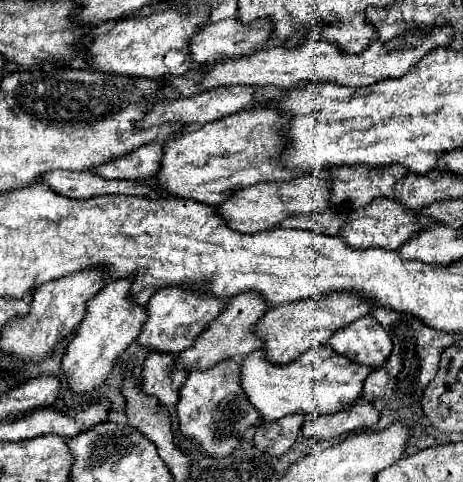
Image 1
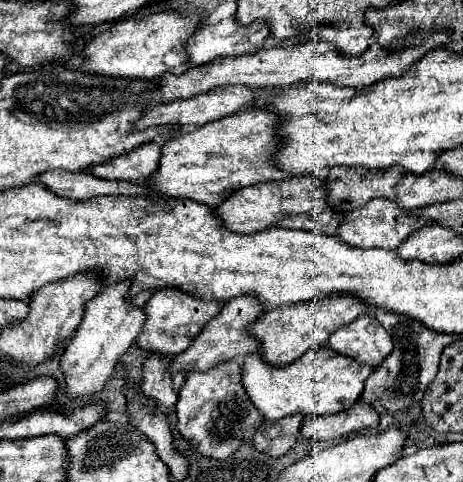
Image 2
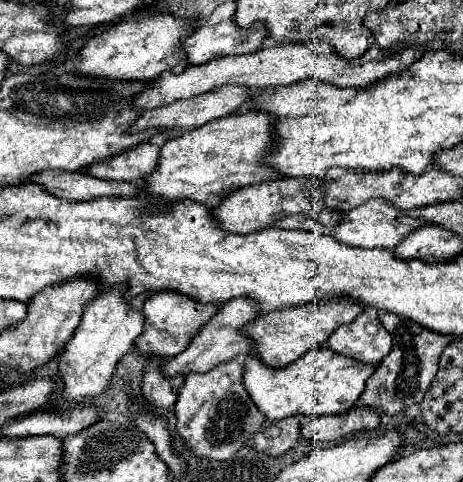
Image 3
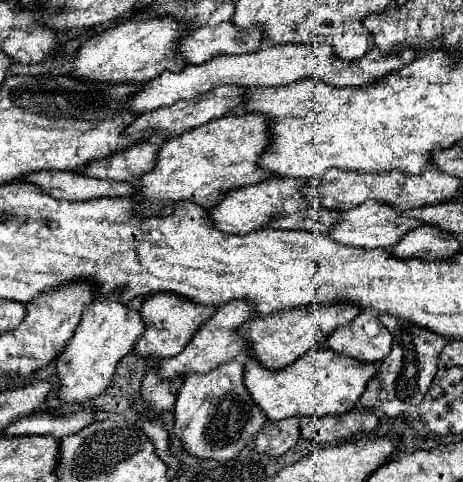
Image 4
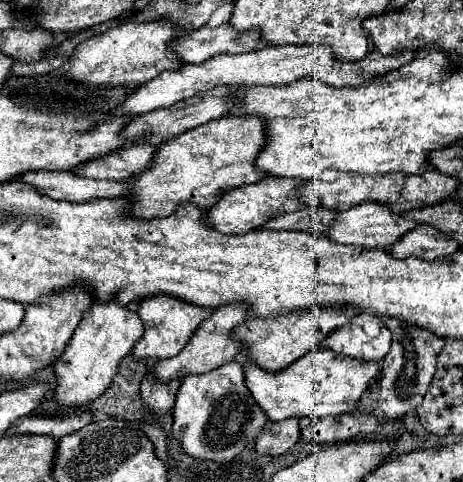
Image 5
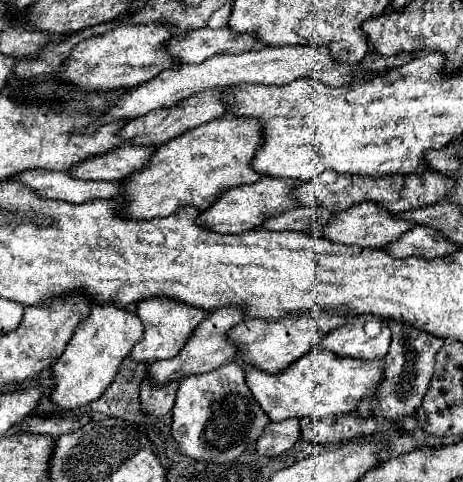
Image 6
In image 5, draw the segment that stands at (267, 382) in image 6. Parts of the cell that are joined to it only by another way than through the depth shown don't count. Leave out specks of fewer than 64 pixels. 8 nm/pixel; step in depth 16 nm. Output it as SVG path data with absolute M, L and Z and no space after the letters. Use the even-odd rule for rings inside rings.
M312 348L288 368L278 372L264 372L256 362L244 362L244 384L262 412L272 420L284 420L292 416L340 416L356 408L362 394L372 380L378 380L380 362L362 362L356 358L340 356L332 350Z

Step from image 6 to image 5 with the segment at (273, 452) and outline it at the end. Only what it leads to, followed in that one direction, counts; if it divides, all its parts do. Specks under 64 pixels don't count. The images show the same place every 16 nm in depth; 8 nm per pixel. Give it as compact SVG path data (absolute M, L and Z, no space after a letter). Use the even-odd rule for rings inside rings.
M286 418L280 422L266 422L260 438L256 440L256 450L268 456L280 456L290 450L300 438L300 418Z

